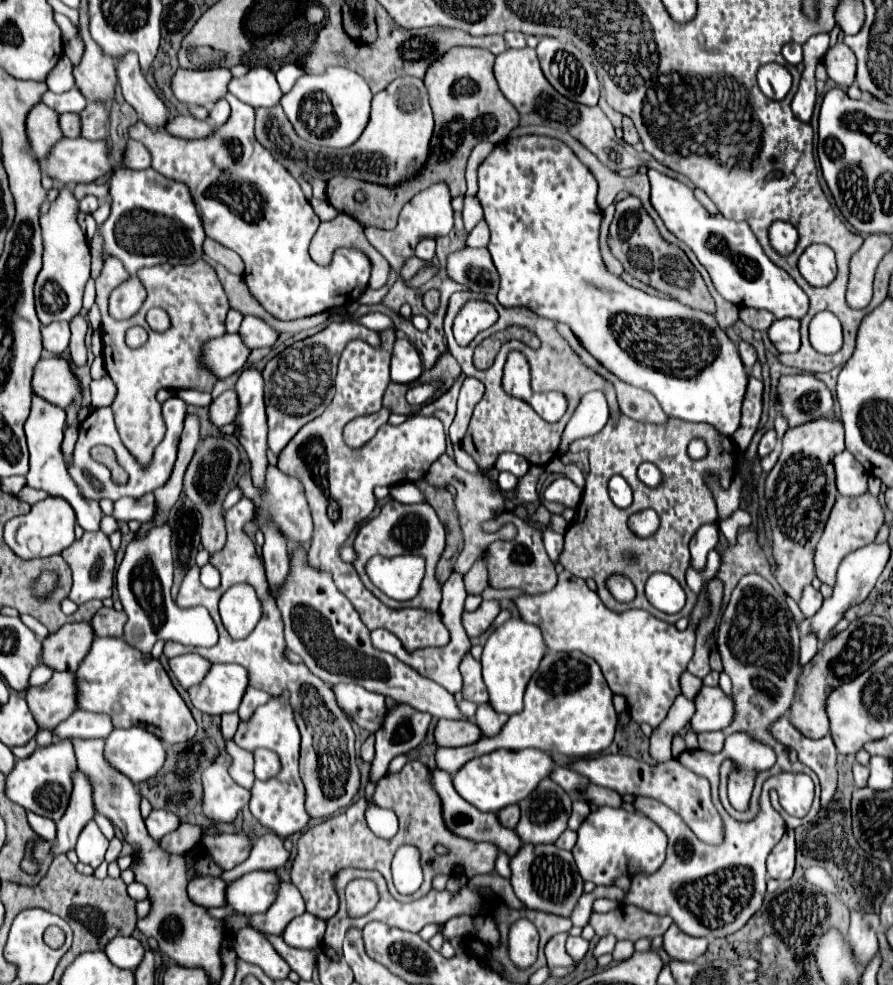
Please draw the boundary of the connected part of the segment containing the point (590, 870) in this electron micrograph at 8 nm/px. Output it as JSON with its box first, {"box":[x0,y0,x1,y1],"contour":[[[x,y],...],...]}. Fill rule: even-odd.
{"box":[572,806,668,886],"contour":[[[602,806],[592,812],[578,830],[578,842],[572,850],[580,876],[596,886],[614,886],[616,878],[630,874],[654,874],[666,860],[668,836],[642,814],[630,814],[624,808]]]}

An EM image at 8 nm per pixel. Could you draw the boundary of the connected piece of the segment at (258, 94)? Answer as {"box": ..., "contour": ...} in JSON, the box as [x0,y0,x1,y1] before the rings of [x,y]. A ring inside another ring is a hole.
{"box":[228,66,284,108],"contour":[[[254,66],[246,76],[234,78],[228,84],[228,90],[236,98],[240,98],[242,102],[246,102],[254,108],[278,106],[284,96],[276,82],[276,76],[264,66]]]}

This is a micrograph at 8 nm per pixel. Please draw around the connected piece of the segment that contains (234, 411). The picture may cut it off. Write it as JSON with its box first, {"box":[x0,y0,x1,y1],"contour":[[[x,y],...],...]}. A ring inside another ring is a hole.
{"box":[210,390,240,426],"contour":[[[226,390],[226,392],[220,394],[216,400],[212,400],[210,420],[212,420],[216,426],[226,426],[226,424],[236,422],[238,412],[240,412],[240,404],[238,404],[236,390]]]}

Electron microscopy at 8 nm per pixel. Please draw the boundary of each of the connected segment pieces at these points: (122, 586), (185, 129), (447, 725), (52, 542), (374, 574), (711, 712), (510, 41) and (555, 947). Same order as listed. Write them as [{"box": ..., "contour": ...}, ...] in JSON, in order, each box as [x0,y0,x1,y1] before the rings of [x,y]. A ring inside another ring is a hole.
[{"box":[116,526,218,652],"contour":[[[152,526],[144,536],[134,538],[116,572],[116,588],[128,622],[124,640],[140,652],[150,652],[156,640],[176,640],[186,646],[214,646],[218,640],[216,624],[206,608],[178,608],[170,596],[172,588],[172,528]]]},{"box":[166,116,216,140],"contour":[[[176,116],[174,120],[168,122],[166,130],[174,136],[184,138],[184,140],[202,140],[202,138],[212,136],[216,128],[204,120],[194,118],[194,116]]]},{"box":[434,720,482,746],"contour":[[[438,720],[434,730],[438,746],[466,746],[482,738],[482,730],[472,720]]]},{"box":[4,496,76,560],"contour":[[[48,496],[46,500],[36,502],[28,514],[10,520],[4,528],[4,540],[24,560],[44,558],[62,554],[62,550],[66,550],[74,542],[74,526],[76,526],[74,508],[58,496]]]},{"box":[366,554,424,600],"contour":[[[402,554],[394,558],[374,556],[366,570],[370,580],[394,600],[412,600],[420,592],[424,578],[424,556]]]},{"box":[690,686,734,734],"contour":[[[702,686],[694,704],[696,704],[696,714],[690,722],[694,732],[698,732],[698,734],[716,732],[716,730],[724,730],[732,724],[734,702],[732,702],[732,696],[722,692],[722,688]]]},{"box":[504,32,526,48],"contour":[[[506,32],[504,40],[510,48],[524,48],[526,46],[526,36],[520,32]]]},{"box":[546,934,578,968],"contour":[[[556,934],[548,944],[546,944],[546,958],[548,958],[548,966],[562,966],[562,968],[574,968],[578,962],[568,956],[566,952],[566,938],[568,934]]]}]

